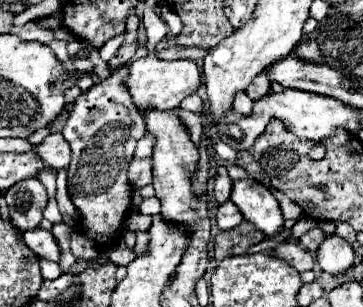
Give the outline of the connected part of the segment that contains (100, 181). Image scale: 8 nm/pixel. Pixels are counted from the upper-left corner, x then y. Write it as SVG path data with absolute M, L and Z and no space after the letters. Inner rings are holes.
M127 66L119 68L113 76L109 76L101 84L95 84L89 92L81 94L79 100L75 102L73 110L69 112L69 118L67 118L65 128L61 132L73 152L71 164L67 168L67 186L69 186L71 202L75 204L75 208L79 210L79 216L81 216L79 230L97 248L115 246L115 242L121 240L123 224L125 224L125 218L131 210L131 194L133 194L133 188L127 180L127 168L131 164L131 158L135 154L135 146L137 146L139 138L143 138L143 134L145 134L143 114L135 108L135 104L131 102L131 96L125 90L125 84L123 84L125 76L127 76Z

